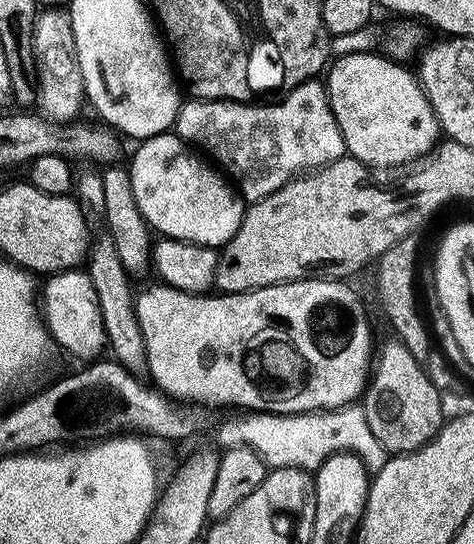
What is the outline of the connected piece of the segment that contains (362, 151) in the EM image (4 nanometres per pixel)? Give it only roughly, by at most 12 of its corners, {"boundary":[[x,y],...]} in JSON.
{"boundary":[[350,53],[325,84],[347,153],[376,171],[426,157],[441,130],[418,76]]}

